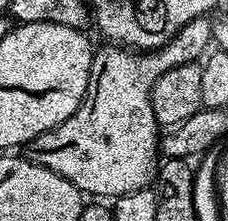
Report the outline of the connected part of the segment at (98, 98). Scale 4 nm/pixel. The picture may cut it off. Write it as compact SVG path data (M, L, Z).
M204 17L189 21L189 25L182 27L158 51L138 52L118 45L103 45L100 51L98 48L91 57L89 85L82 105L61 125L41 133L31 143L26 144L26 158L45 169L53 169L53 173L65 177L65 181L69 181L87 197L118 197L144 190L154 180L157 160L161 155L158 147L161 128L153 117L151 105L153 85L169 69L202 60L208 54L212 43L211 21L210 18Z

